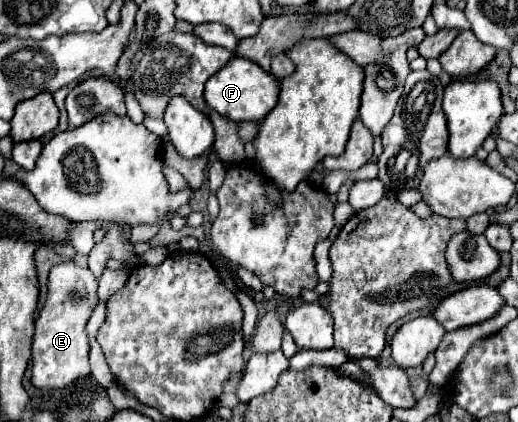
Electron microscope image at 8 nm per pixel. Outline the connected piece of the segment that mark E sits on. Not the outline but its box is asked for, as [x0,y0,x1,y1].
[32,262,98,390]

